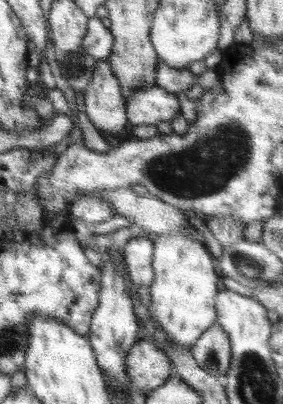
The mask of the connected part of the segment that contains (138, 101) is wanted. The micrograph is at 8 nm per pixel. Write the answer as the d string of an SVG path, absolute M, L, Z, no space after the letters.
M158 86L135 88L126 98L127 120L133 125L155 125L172 122L179 114L180 104L174 93Z

